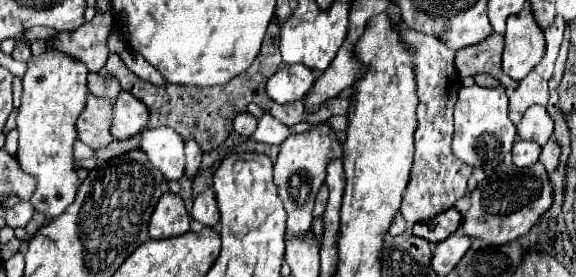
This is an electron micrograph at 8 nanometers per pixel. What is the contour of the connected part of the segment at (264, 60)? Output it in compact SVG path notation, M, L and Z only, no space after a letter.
M273 18L269 28L267 28L261 52L259 52L257 60L251 64L251 68L245 70L241 76L235 76L233 80L229 80L229 84L223 84L223 86L217 86L217 88L197 88L197 86L187 86L187 84L153 86L153 84L141 80L139 76L135 76L123 64L123 60L117 54L109 54L109 60L99 70L99 74L101 76L117 78L123 90L127 90L133 96L137 96L149 108L151 116L149 116L147 128L161 128L161 126L173 128L183 140L191 140L193 138L193 140L197 140L197 144L205 152L209 152L209 150L217 148L219 144L223 144L223 140L229 136L229 132L233 128L233 118L239 112L245 112L249 102L257 102L257 106L261 106L265 112L269 112L273 118L277 118L281 124L287 124L287 126L293 126L293 124L299 124L299 122L309 122L309 124L327 122L335 114L335 106L339 106L339 100L335 100L335 98L323 102L317 112L309 112L303 104L301 106L297 106L297 104L285 104L283 106L283 104L277 104L275 100L271 100L267 96L267 92L265 92L265 84L267 84L269 76L275 70L279 70L279 64L281 64L279 26L277 26L277 20Z

